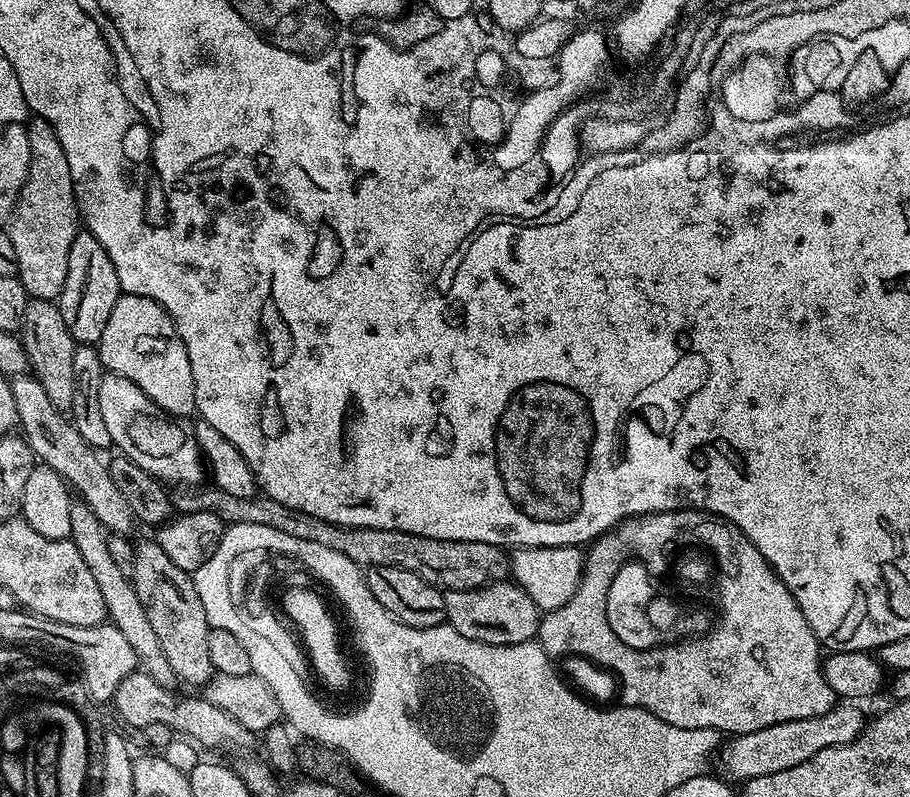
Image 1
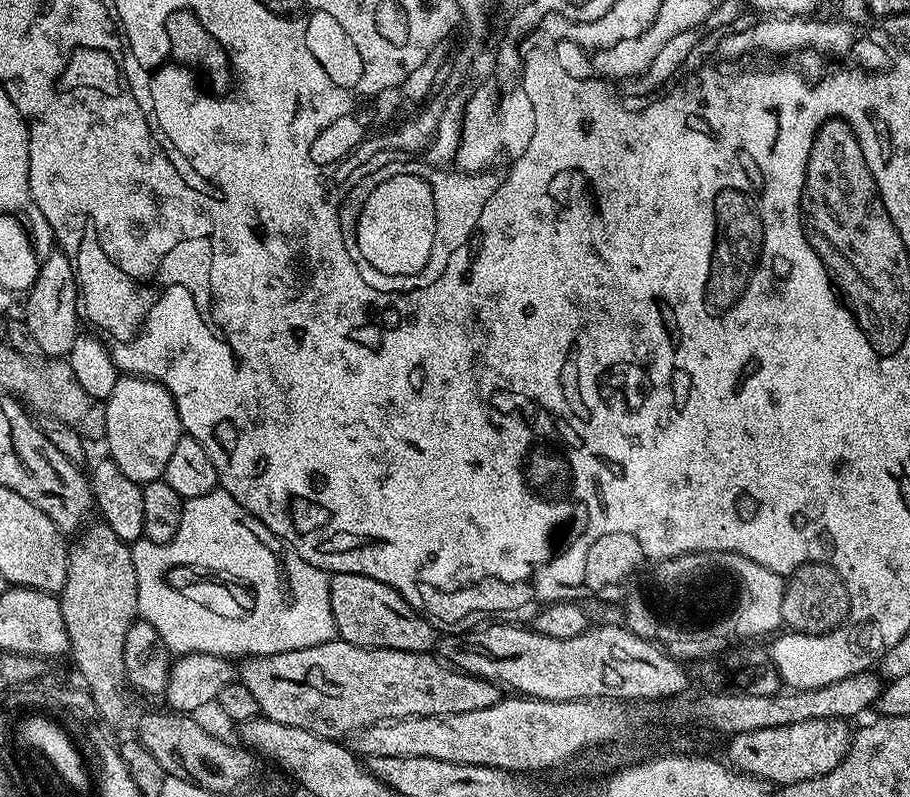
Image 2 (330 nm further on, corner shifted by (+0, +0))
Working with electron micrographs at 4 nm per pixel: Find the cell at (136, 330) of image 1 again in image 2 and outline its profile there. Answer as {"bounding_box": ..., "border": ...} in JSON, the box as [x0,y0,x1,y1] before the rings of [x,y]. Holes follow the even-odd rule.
{"bounding_box":[103,374,182,486],"border":[[[120,374],[103,405],[107,455],[135,484],[143,486],[161,479],[166,462],[170,462],[170,454],[174,454],[174,446],[178,446],[182,435],[180,415],[166,386],[142,376]]]}

